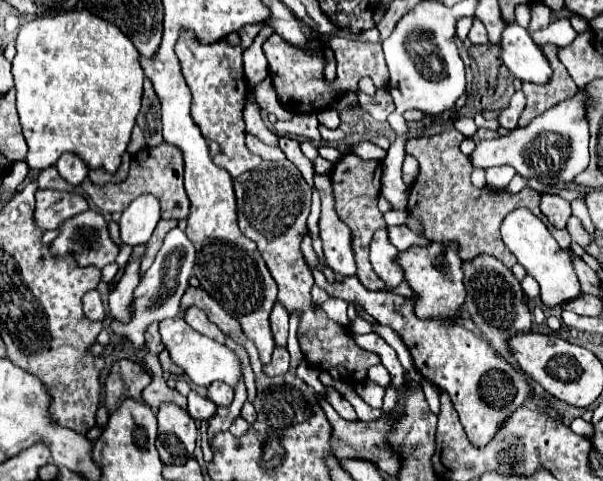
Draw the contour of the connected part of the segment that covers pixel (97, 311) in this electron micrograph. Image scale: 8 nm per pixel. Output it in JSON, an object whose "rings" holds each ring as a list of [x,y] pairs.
{"rings":[[[97,291],[85,293],[83,299],[81,299],[81,303],[83,303],[85,317],[89,317],[91,321],[103,321],[103,317],[105,317],[105,305],[103,305],[103,301],[101,301],[101,297],[99,297]]]}

